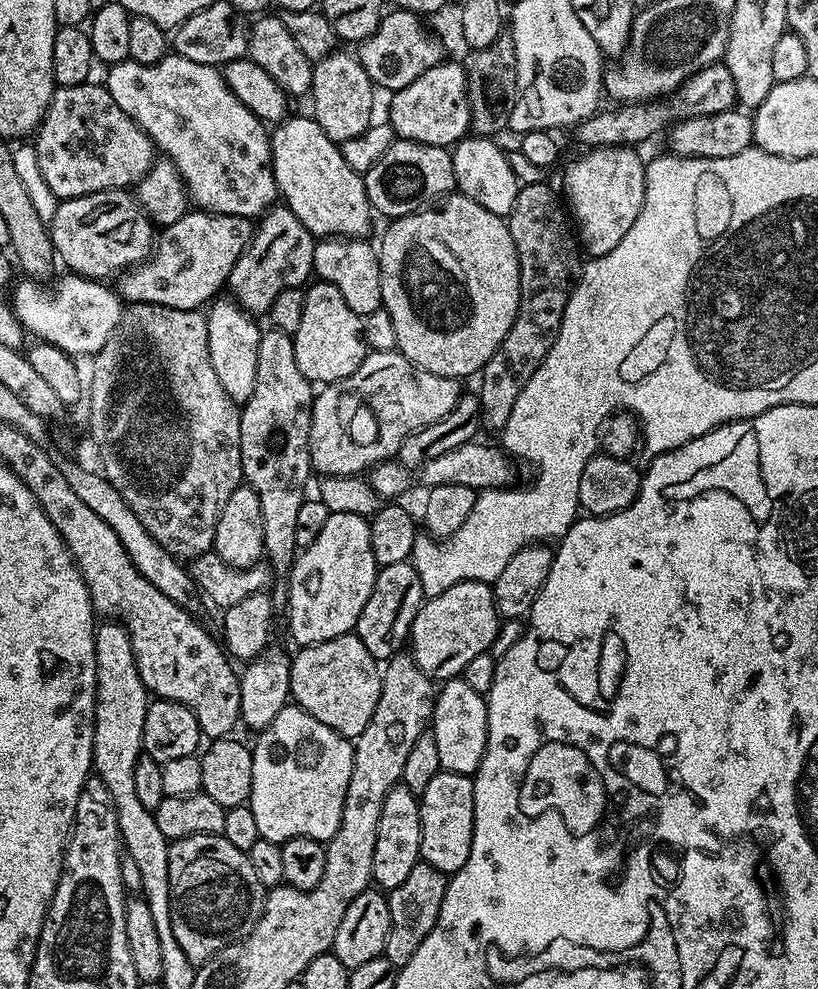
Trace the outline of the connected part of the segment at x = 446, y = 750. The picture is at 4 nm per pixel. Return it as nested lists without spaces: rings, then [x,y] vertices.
[[[453,678],[445,680],[439,685],[436,694],[436,704],[432,707],[432,719],[430,721],[430,730],[434,734],[434,742],[438,742],[438,762],[441,769],[445,772],[457,772],[463,776],[472,776],[477,770],[480,769],[480,763],[484,757],[484,752],[488,749],[488,701],[478,690],[474,690],[462,678]]]

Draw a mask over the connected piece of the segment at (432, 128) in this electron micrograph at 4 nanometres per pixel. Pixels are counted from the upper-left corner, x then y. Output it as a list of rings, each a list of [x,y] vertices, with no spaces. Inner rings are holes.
[[[448,63],[430,66],[430,70],[426,70],[426,74],[419,78],[414,78],[410,86],[402,86],[402,90],[391,93],[389,100],[392,101],[388,104],[386,120],[399,139],[448,148],[469,135],[472,119],[468,101],[468,79],[463,63]]]

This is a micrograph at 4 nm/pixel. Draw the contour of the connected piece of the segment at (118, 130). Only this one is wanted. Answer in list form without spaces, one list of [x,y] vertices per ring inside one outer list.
[[[103,83],[57,87],[44,120],[34,133],[35,140],[36,168],[44,179],[43,187],[54,190],[57,201],[115,188],[131,189],[158,159],[152,139],[110,98]]]

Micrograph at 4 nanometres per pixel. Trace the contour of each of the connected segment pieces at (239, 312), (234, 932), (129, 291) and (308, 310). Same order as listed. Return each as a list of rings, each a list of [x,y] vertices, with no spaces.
[[[231,298],[217,299],[207,309],[206,315],[210,338],[210,366],[214,366],[214,375],[218,378],[222,390],[230,394],[230,398],[237,406],[243,406],[248,403],[250,394],[254,394],[254,382],[258,378],[258,342],[262,331],[261,325],[256,325],[252,321],[255,319]]]
[[[194,834],[190,838],[173,840],[168,845],[170,850],[170,922],[174,930],[174,938],[178,938],[178,946],[186,950],[186,958],[199,966],[204,961],[222,951],[228,944],[243,940],[254,930],[258,918],[264,912],[266,889],[258,882],[258,874],[254,874],[254,866],[250,866],[247,852],[230,846],[223,834]]]
[[[189,210],[173,225],[159,229],[148,259],[120,273],[114,284],[115,291],[121,301],[129,305],[157,304],[191,312],[203,309],[217,299],[216,291],[227,285],[230,270],[234,270],[238,258],[242,258],[253,231],[253,221],[246,216]]]
[[[323,282],[307,285],[302,323],[291,338],[294,342],[294,358],[298,358],[298,370],[302,370],[308,380],[320,386],[354,374],[370,351],[368,343],[364,341],[364,321],[361,316],[346,306],[346,298],[338,294],[335,286]]]

